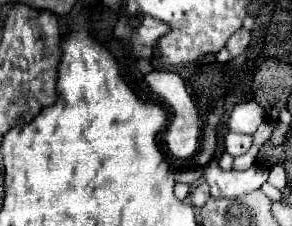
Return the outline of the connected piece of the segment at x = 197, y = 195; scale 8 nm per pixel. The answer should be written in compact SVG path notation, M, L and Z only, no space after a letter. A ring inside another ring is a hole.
M201 182L201 186L197 186L193 192L189 192L189 202L197 208L201 208L201 204L205 204L207 198L209 198L209 186L205 182Z

